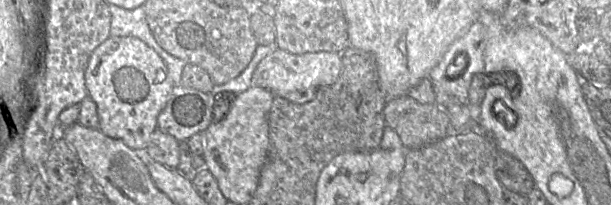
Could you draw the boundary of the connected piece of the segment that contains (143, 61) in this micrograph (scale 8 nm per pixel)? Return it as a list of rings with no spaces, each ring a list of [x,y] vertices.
[[[110,36],[91,53],[85,83],[88,95],[97,105],[99,129],[107,136],[122,140],[133,150],[146,150],[151,134],[157,129],[157,117],[171,96],[174,84],[159,54],[134,36]]]

